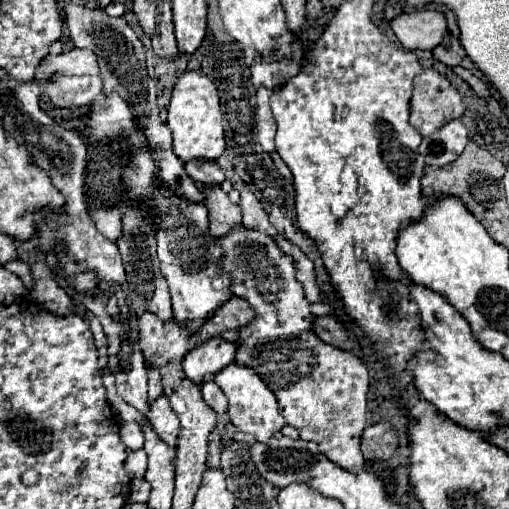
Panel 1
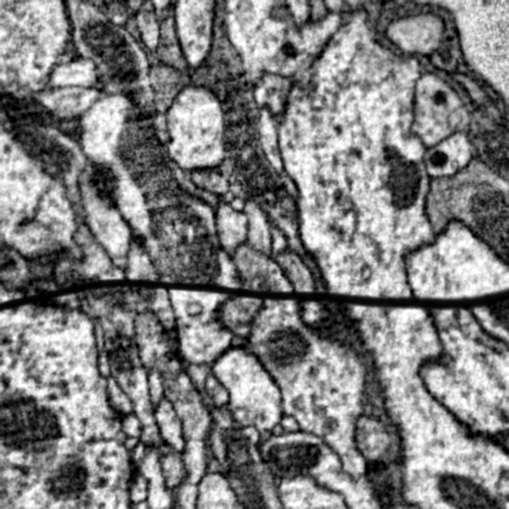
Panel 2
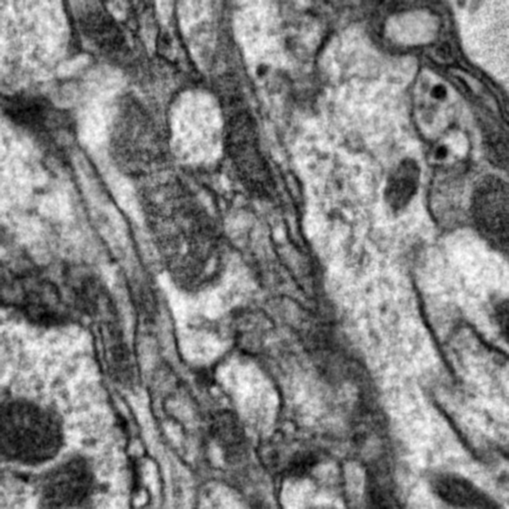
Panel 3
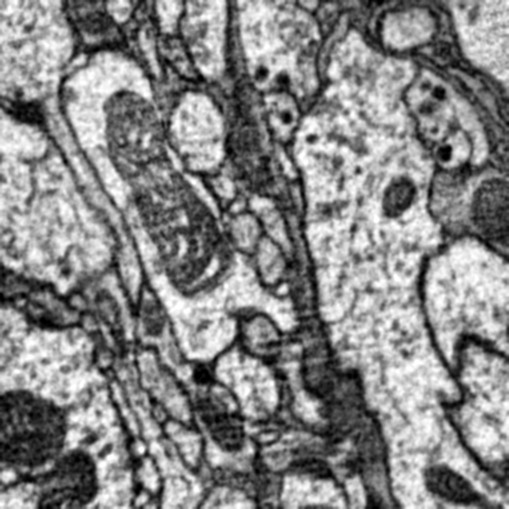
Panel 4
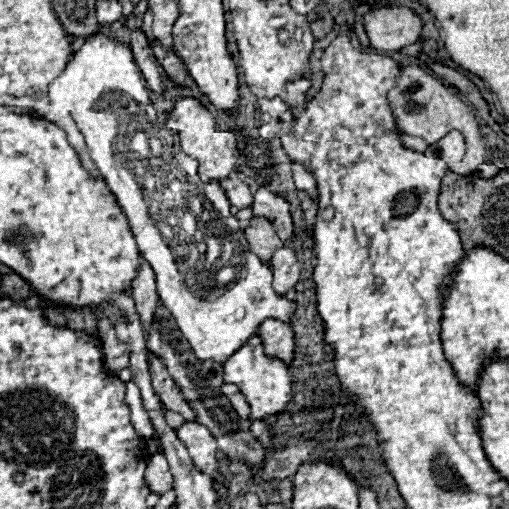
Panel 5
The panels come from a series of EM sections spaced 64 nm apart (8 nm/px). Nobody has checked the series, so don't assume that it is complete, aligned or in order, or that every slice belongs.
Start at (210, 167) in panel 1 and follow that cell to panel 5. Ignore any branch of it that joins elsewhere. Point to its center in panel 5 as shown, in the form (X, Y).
(240, 196)

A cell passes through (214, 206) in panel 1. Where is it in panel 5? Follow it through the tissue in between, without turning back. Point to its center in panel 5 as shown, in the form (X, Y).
(263, 241)

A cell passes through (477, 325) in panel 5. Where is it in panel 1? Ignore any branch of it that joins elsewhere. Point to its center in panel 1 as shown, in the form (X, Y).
(448, 252)

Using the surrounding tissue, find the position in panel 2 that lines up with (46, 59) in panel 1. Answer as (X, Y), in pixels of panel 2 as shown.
(47, 67)

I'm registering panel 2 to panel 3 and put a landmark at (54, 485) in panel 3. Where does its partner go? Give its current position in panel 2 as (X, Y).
(53, 478)

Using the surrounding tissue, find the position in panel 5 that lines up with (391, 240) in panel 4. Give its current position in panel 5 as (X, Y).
(401, 240)

